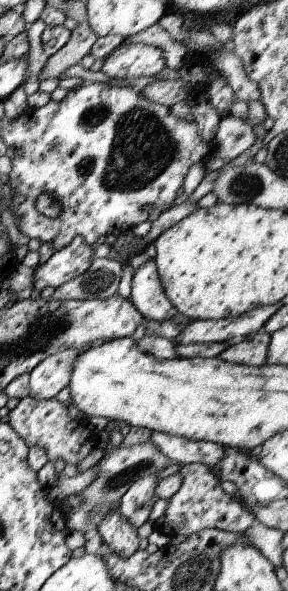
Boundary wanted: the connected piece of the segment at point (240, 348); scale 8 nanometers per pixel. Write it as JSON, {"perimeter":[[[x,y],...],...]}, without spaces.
{"perimeter":[[[261,328],[241,342],[229,345],[218,357],[233,364],[263,366],[267,362],[269,343],[270,334]]]}

